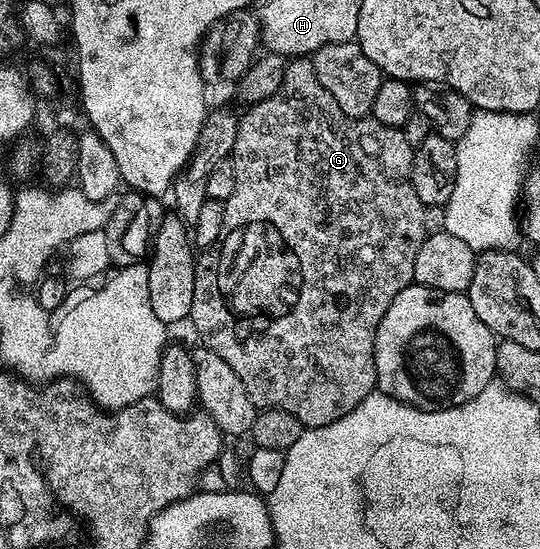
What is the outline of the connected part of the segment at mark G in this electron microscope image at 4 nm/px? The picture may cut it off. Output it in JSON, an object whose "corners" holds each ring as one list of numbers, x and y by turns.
{"corners":[[308,56,293,57,285,65,282,84,278,88,278,92,274,92,274,96,270,96,261,102,253,101,251,105,252,107,244,115,240,114,238,118,237,136,230,155,234,172,236,173,236,183,234,184,234,192,230,193,228,200,224,202,222,232,218,236,215,246,205,249,196,260,194,300,192,301,190,323,192,322,193,328,200,333,200,338,204,341,201,343,207,349,213,350,218,356,222,356,222,360,226,360,226,364,230,364,230,368,234,368,234,376,238,376,238,380,242,380,242,388,246,388,248,399,257,408,260,410,285,410,290,412,290,416,297,418,306,428,329,426,334,424,334,420,342,420,342,416,346,416,346,412,354,412,354,408,358,408,358,404,362,404,362,400,366,400,366,396,370,396,377,389,376,365,374,364,376,329,382,320,382,316,386,316,386,308,390,308,394,296,398,296,398,292,402,292,402,288,413,285,414,260,418,257,418,248,422,248,426,237,426,229,424,230,426,208,422,204,422,200,418,200,418,196,412,187,412,151,414,148,407,142,403,129,382,124,377,118,371,116,366,118,347,118,342,112,342,108,338,108,338,103,334,100,334,96,330,96,330,92,326,92,326,88,322,88,322,84,318,84,318,72,314,72,314,64,311,57]]}

